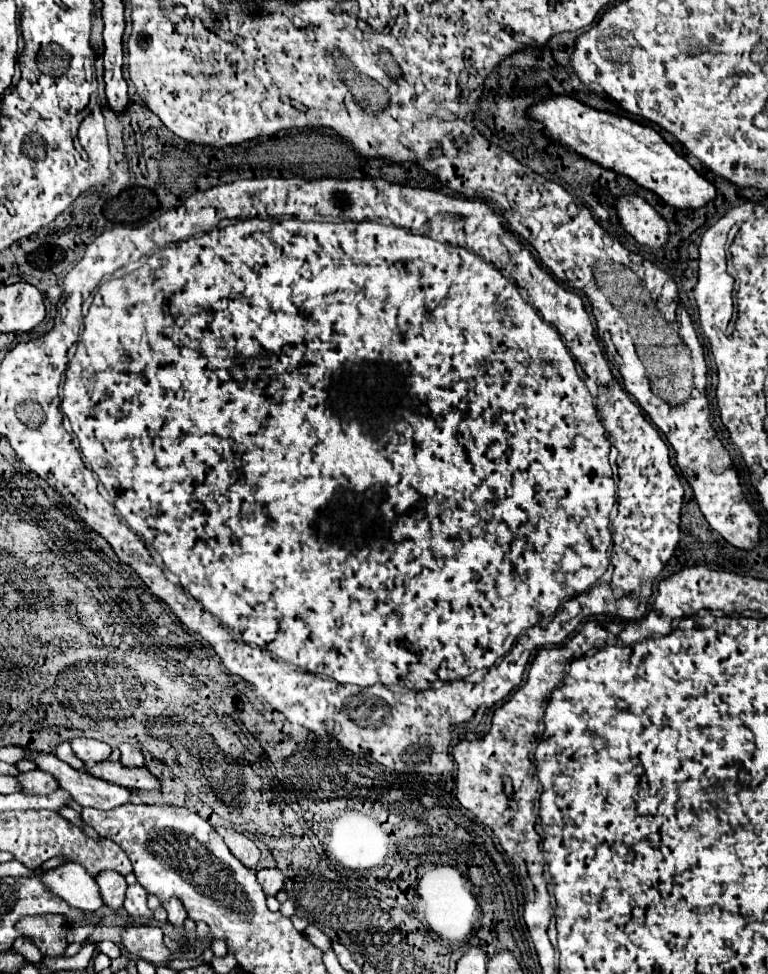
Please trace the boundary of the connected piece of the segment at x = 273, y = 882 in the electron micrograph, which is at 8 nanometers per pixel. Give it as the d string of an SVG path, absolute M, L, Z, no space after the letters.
M261 869L257 871L257 879L263 885L265 895L277 895L285 883L285 875L279 869Z

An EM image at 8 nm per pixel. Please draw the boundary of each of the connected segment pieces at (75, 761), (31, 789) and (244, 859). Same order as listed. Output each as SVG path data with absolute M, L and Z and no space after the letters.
M65 741L65 743L61 743L59 747L57 747L57 751L55 751L55 755L61 759L61 761L65 761L65 763L69 763L73 769L85 769L87 765L73 753L73 749L71 749L71 743L69 741Z
M35 769L35 771L27 771L27 773L21 773L17 775L17 779L23 783L23 793L29 793L29 795L39 795L39 793L53 793L59 783L55 781L55 777L51 777L51 773L43 773L41 769Z
M219 827L217 833L225 839L227 847L231 849L231 853L233 853L245 867L255 869L255 865L257 865L257 861L259 861L259 857L261 857L261 851L259 851L259 847L257 847L251 839L247 839L245 835L237 833L237 831L231 829L231 827Z

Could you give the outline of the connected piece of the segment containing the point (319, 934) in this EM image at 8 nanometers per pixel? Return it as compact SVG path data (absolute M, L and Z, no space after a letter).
M309 925L309 927L305 929L305 937L307 937L315 947L319 947L321 951L331 949L331 939L329 939L321 929L317 929L317 927L313 927L313 925Z

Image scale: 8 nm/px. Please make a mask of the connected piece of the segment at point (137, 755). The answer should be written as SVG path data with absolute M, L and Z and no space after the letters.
M121 743L119 745L119 751L121 751L121 763L123 765L129 765L129 767L141 767L145 761L143 761L143 753L129 745L129 743Z

